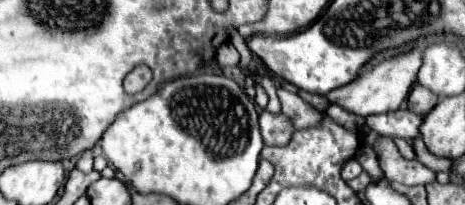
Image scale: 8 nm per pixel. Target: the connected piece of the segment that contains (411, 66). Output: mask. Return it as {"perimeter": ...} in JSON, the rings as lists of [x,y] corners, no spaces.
{"perimeter":[[[421,48],[397,54],[397,56],[389,58],[389,60],[383,60],[383,62],[363,70],[363,74],[359,74],[347,86],[341,86],[341,88],[335,88],[333,92],[329,92],[327,98],[333,104],[339,104],[345,110],[349,110],[353,114],[359,114],[359,116],[385,114],[385,112],[399,110],[399,106],[403,104],[403,100],[407,98],[411,86],[417,80],[417,70],[421,68],[421,62],[423,62],[423,50]]]}

